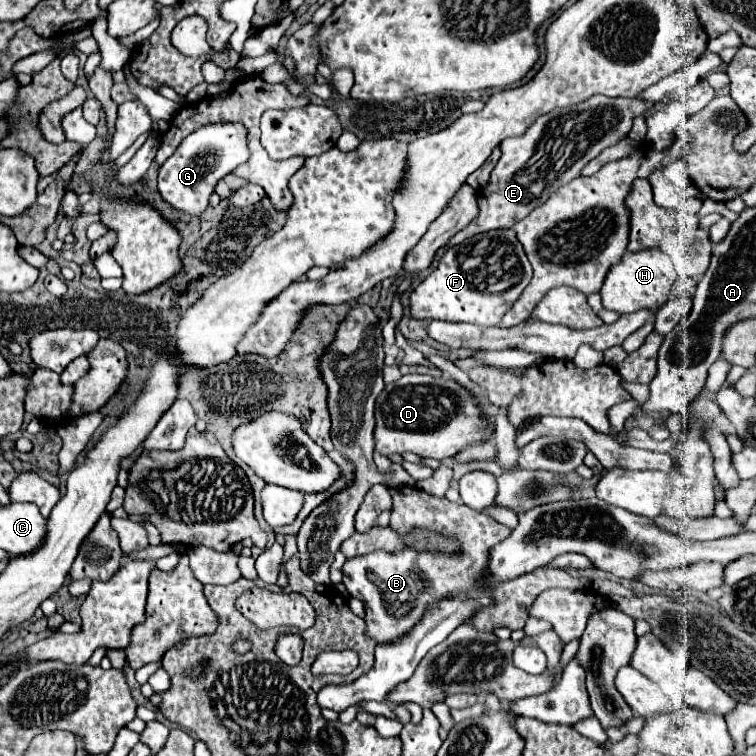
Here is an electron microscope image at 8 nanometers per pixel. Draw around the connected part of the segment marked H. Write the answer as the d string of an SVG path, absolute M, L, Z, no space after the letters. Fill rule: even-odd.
M651 248L641 252L625 252L623 258L617 264L613 264L605 276L605 282L601 286L603 306L619 314L629 314L641 308L657 310L671 298L673 280L675 274L669 266L669 258L661 250Z

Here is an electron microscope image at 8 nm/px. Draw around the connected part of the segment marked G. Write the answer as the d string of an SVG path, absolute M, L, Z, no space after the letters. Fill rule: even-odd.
M215 124L203 126L189 134L175 154L159 170L159 192L165 202L175 210L189 216L201 216L209 206L209 196L217 180L231 170L231 164L247 160L247 130L239 124Z

